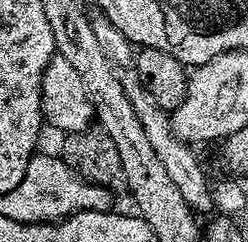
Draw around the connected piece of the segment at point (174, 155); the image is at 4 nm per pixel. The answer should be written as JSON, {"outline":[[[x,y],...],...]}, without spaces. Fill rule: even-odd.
{"outline":[[[127,70],[126,73],[124,71],[120,75],[119,81],[125,94],[129,94],[129,102],[133,102],[133,111],[137,114],[137,118],[141,118],[141,126],[145,129],[146,136],[149,137],[149,143],[153,146],[153,150],[157,150],[157,158],[161,158],[169,178],[173,178],[177,190],[181,190],[181,198],[185,198],[185,202],[196,213],[202,214],[207,211],[210,213],[213,208],[212,185],[209,182],[207,184],[207,176],[203,173],[198,158],[195,157],[196,149],[192,145],[186,144],[181,138],[177,138],[177,134],[173,134],[170,115],[165,110],[161,110],[161,106],[157,106],[157,102],[153,102],[153,94],[149,94],[149,90],[145,90],[145,86],[139,81],[136,72]]]}

